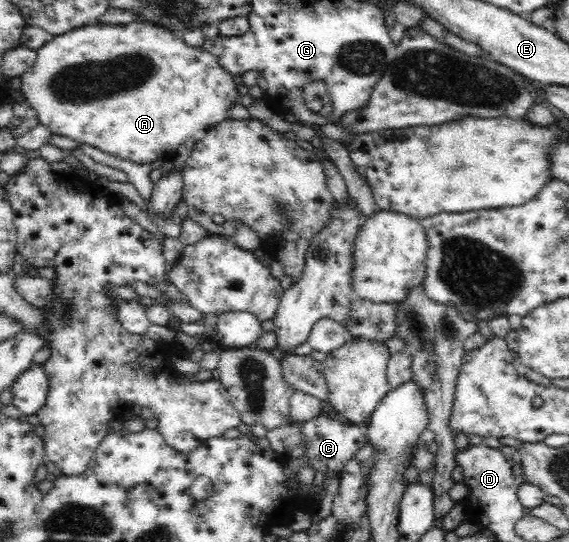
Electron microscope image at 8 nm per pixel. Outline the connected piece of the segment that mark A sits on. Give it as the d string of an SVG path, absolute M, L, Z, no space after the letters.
M134 21L129 22L129 24L97 24L92 22L90 25L86 24L65 34L53 36L50 41L37 49L35 66L22 74L20 78L22 83L20 91L25 96L25 100L37 110L40 124L49 128L53 134L67 136L67 138L77 140L85 146L97 148L105 154L112 154L122 158L122 160L129 160L136 164L148 164L159 158L168 160L174 157L179 146L186 140L198 139L207 130L215 128L219 122L228 120L229 110L237 104L237 100L241 97L237 85L233 81L234 75L221 65L219 57L209 53L201 46L187 45L182 38L175 35L171 30L167 30L163 26L156 26L151 22Z

